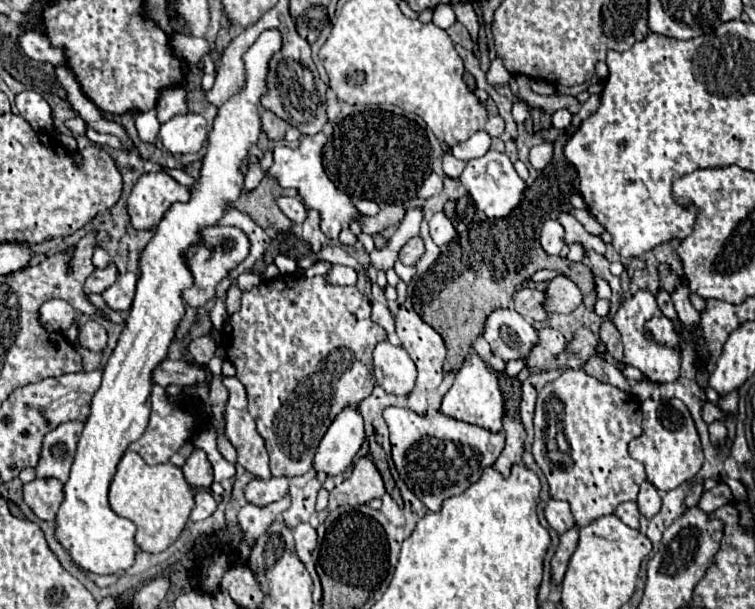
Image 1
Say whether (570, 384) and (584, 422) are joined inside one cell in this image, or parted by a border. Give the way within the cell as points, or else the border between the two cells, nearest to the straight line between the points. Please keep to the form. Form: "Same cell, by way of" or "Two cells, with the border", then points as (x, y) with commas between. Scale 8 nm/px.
Same cell, by way of (577, 403)

